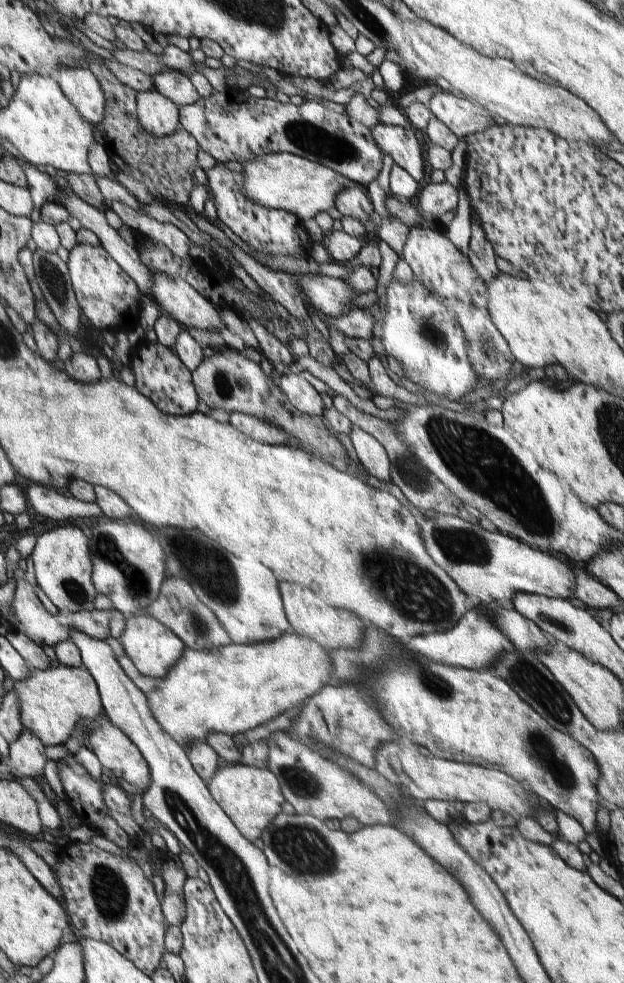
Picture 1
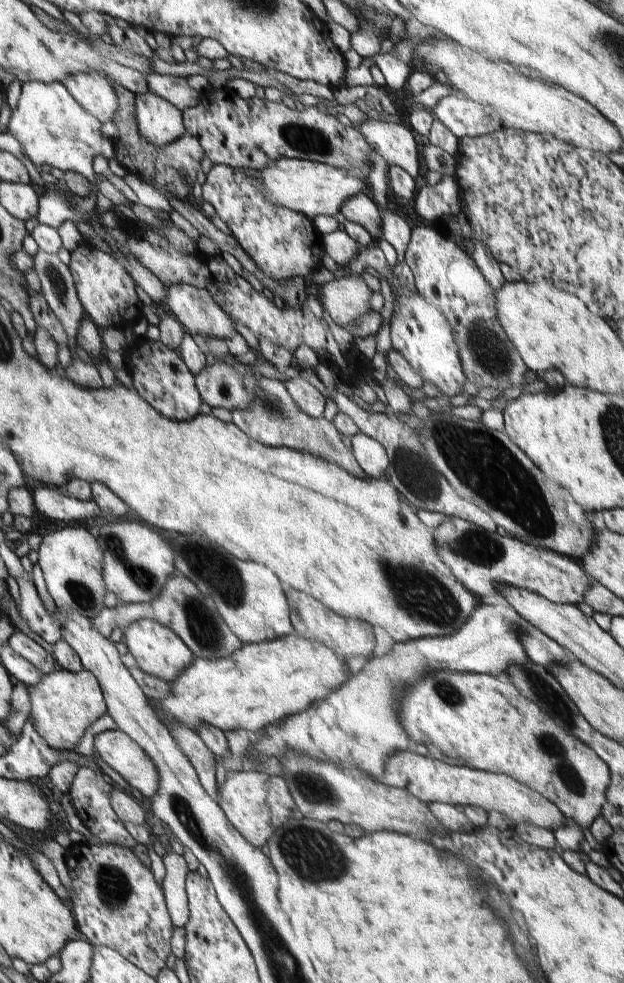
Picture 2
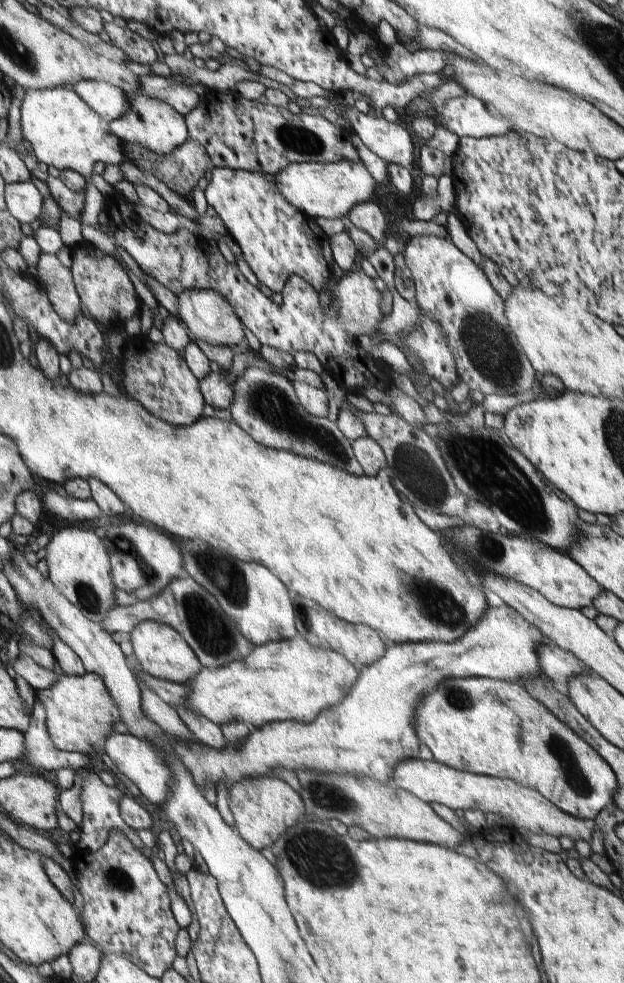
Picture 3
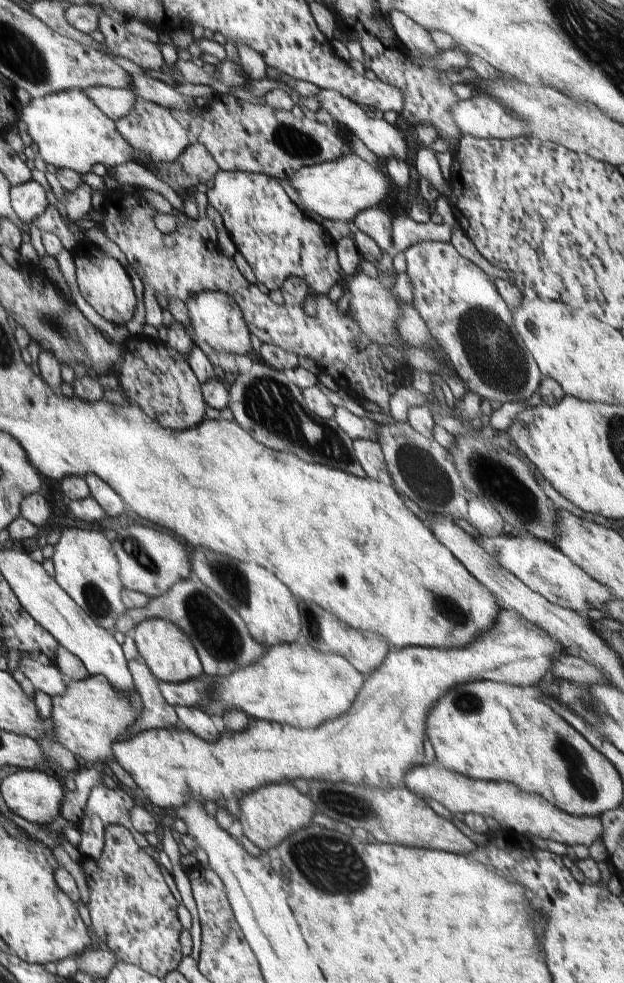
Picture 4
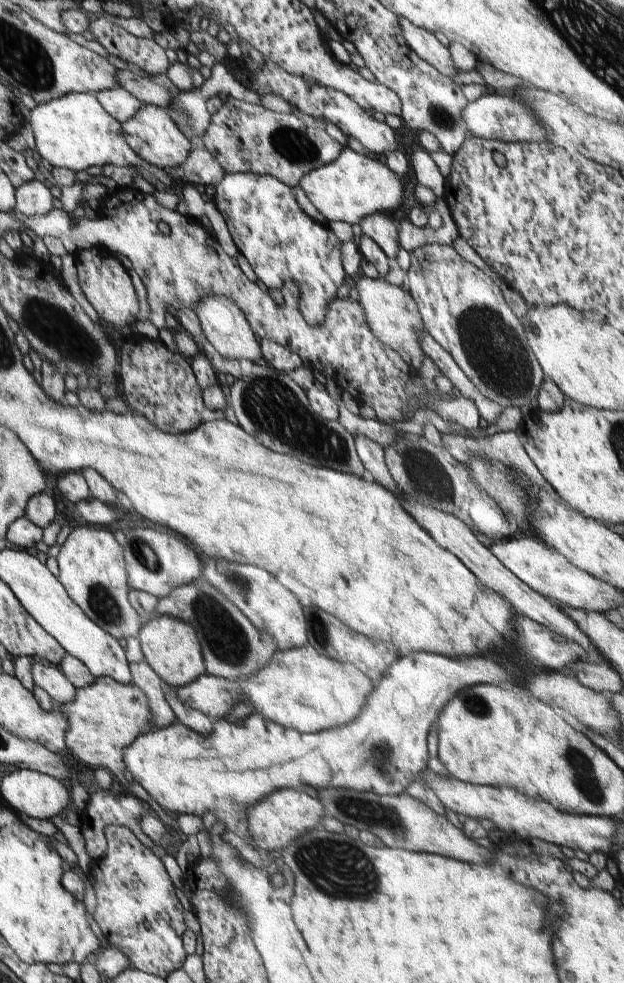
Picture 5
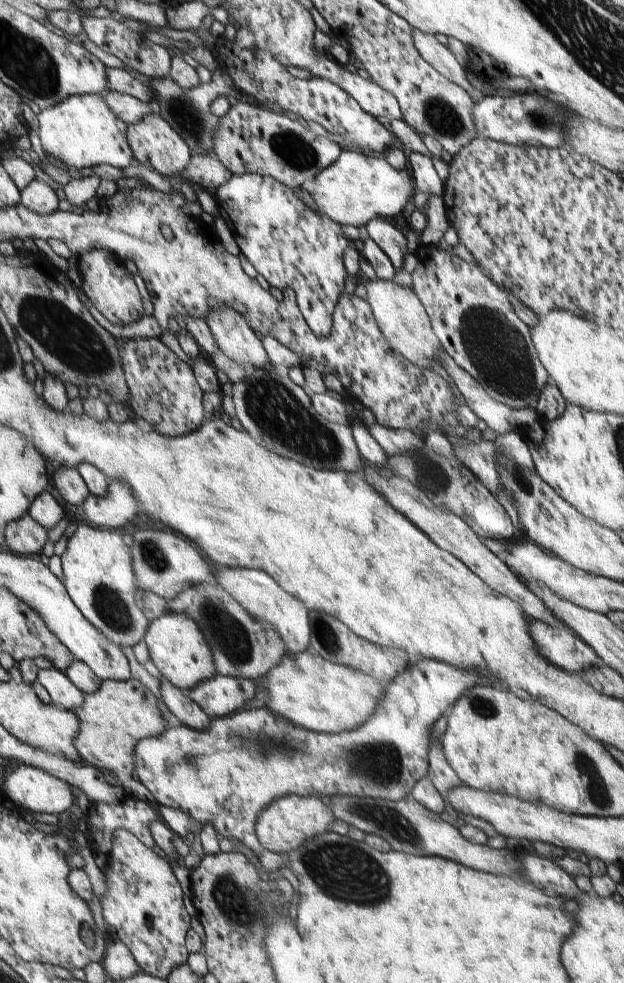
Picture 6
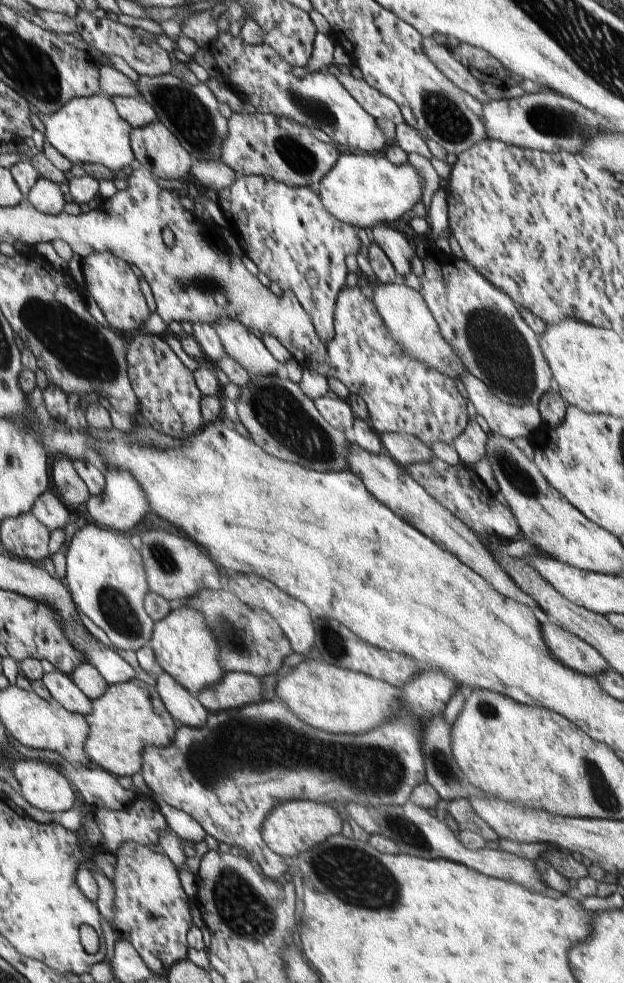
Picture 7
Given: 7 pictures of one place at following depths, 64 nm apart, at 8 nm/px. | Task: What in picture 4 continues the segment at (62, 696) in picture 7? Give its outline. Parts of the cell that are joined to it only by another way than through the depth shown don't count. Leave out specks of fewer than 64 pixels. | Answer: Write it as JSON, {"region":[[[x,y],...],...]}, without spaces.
{"region":[[[21,654],[17,670],[23,674],[23,678],[31,682],[35,692],[39,690],[51,696],[51,694],[61,694],[65,690],[65,684],[63,684],[65,680],[61,672],[53,666],[53,662],[49,666],[43,666],[31,654]]]}

